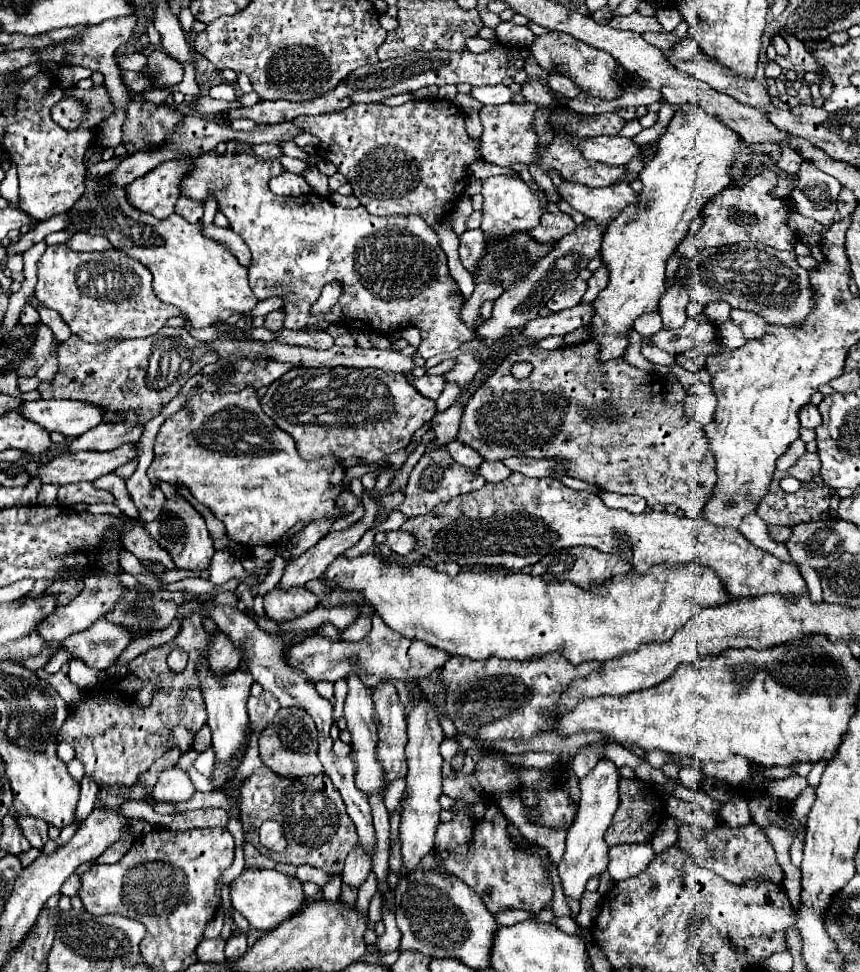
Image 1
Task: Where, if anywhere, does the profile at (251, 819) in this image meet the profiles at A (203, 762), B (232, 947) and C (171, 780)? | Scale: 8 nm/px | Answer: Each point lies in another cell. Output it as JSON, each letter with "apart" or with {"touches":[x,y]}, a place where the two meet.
{"A":"apart","B":"apart","C":"apart"}

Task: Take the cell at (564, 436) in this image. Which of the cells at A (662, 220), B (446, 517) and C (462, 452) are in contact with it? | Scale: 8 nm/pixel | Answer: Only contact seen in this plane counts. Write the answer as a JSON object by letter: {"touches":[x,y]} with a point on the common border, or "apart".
{"A":{"touches":[600,360]},"B":{"touches":[691,517]},"C":{"touches":[471,448]}}

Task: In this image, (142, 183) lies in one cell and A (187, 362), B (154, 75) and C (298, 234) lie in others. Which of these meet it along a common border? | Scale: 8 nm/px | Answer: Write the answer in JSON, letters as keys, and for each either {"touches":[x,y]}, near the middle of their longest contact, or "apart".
{"A":"apart","B":"apart","C":{"touches":[186,174]}}

